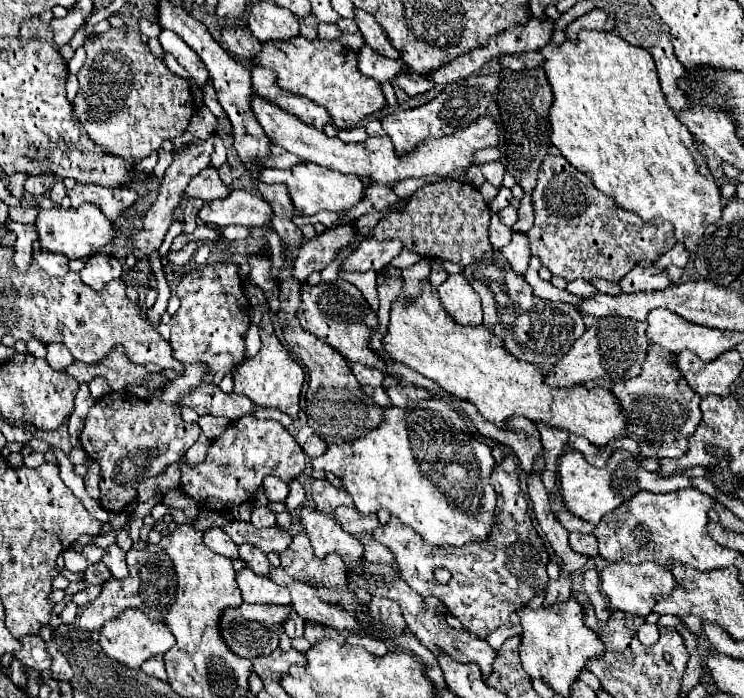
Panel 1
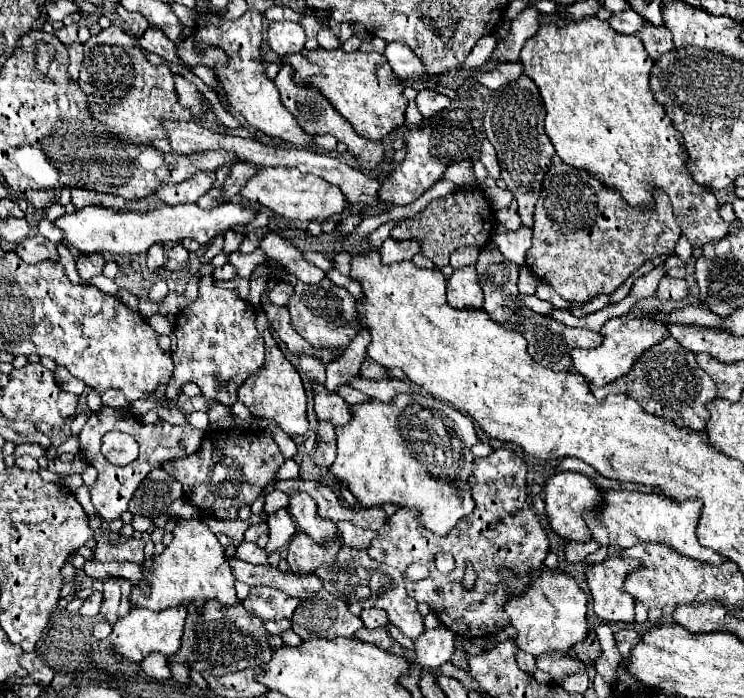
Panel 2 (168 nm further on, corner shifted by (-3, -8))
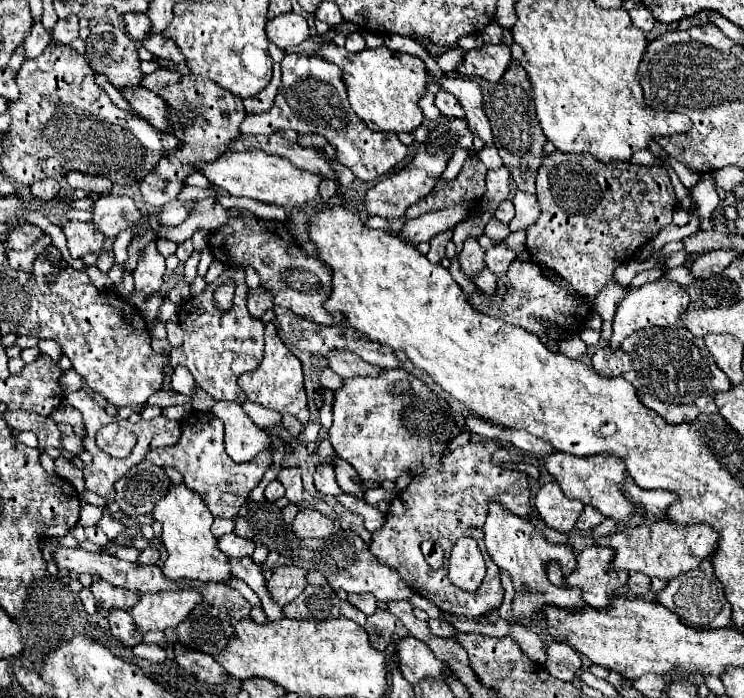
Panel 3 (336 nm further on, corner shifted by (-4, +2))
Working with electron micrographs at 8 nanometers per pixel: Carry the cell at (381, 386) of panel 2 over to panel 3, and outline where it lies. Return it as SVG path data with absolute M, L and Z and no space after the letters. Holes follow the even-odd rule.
M336 349L330 351L326 355L328 359L328 367L332 367L332 371L336 371L342 379L348 377L356 377L356 375L368 375L368 377L376 377L380 373L380 367L376 365L368 365L366 361L360 361L358 355L346 351L346 349Z

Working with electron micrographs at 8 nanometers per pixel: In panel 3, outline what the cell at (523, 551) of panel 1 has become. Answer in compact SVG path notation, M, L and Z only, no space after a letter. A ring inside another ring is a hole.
M480 441L480 443L468 443L466 447L458 447L446 453L442 469L432 469L432 467L426 469L426 473L420 473L412 479L406 491L394 495L386 513L384 527L372 533L372 545L370 545L372 555L376 555L384 565L394 567L416 593L430 599L440 611L458 617L462 615L468 619L476 619L492 609L498 609L502 605L505 591L500 581L500 570L491 560L484 545L482 545L482 555L486 559L488 571L478 591L468 593L452 585L448 579L448 559L452 545L460 537L474 537L474 527L484 525L484 517L488 515L488 501L500 501L506 509L526 519L528 513L532 511L528 477L520 471L508 471L492 465L490 457L498 449L500 447L496 443ZM424 539L432 539L442 547L444 563L440 569L432 569L426 563L420 551L420 543Z

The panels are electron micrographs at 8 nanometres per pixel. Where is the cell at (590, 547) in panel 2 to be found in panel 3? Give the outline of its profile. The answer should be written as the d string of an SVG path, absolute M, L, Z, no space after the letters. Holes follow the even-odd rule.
M586 505L584 511L580 513L578 521L576 521L576 529L582 529L582 531L590 531L594 529L598 523L602 523L604 515L594 507L594 505Z

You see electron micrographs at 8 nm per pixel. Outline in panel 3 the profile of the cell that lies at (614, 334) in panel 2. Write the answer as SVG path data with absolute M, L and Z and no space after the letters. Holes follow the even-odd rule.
M658 279L652 283L646 283L634 291L630 291L618 305L616 315L614 315L614 333L612 333L612 341L610 347L616 349L616 345L620 345L626 337L632 335L632 331L636 329L644 329L644 327L684 327L682 315L688 311L690 307L690 295L684 291L682 285L678 285L676 281L670 279Z

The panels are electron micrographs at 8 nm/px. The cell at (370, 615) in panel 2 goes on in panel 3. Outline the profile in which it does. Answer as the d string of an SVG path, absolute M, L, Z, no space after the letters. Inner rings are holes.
M352 593L352 595L348 595L348 601L350 601L354 607L358 607L364 615L368 615L368 617L376 611L376 599L374 599L370 593L364 593L364 595Z

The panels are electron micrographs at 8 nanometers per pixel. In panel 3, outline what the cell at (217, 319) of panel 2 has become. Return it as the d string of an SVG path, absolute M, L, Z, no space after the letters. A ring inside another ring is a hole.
M226 269L214 283L206 285L204 293L188 299L180 311L180 327L184 329L184 343L170 351L172 365L186 365L198 385L210 393L216 401L236 401L244 403L246 395L238 387L236 379L242 373L256 369L262 361L264 353L264 323L254 319L246 309L246 273L242 269ZM224 281L236 281L236 297L234 307L224 313L212 305L212 293L216 287L224 285Z

